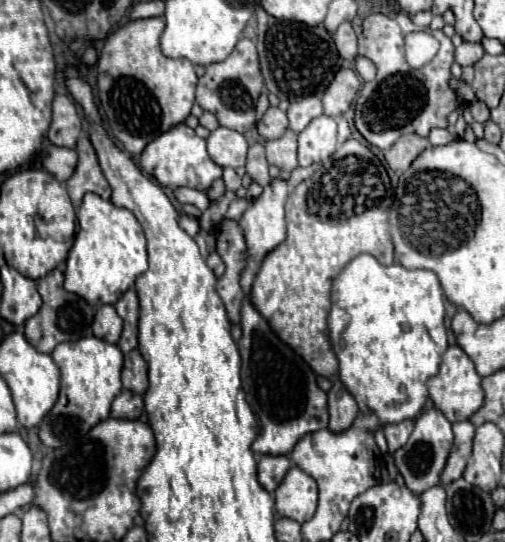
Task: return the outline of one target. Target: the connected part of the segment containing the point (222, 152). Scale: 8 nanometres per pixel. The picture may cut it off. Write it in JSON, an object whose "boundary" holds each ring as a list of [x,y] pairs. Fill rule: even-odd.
{"boundary":[[[218,127],[216,131],[210,133],[206,143],[208,143],[208,153],[216,165],[236,169],[246,163],[248,143],[242,133]]]}

